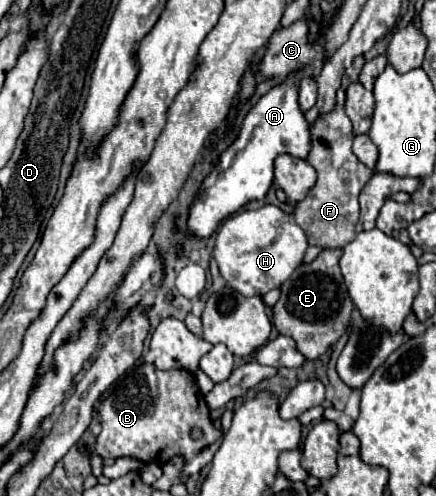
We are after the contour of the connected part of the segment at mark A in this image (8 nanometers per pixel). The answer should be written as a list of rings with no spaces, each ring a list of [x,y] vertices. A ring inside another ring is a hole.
[[[285,82],[271,88],[245,116],[243,126],[235,142],[221,154],[219,164],[203,180],[201,192],[189,210],[189,230],[195,236],[207,238],[217,228],[221,220],[241,210],[247,202],[259,200],[267,194],[273,182],[273,162],[279,154],[287,152],[297,158],[307,158],[311,152],[311,126],[307,124],[299,102],[297,90],[289,88]]]

